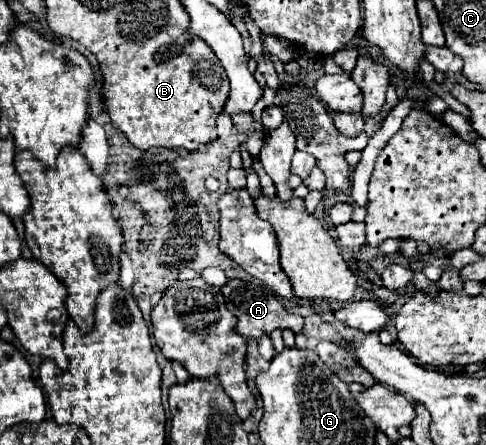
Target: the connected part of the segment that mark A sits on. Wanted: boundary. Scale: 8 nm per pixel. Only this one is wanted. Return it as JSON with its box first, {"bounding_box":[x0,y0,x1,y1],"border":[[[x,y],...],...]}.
{"bounding_box":[222,279,304,339],"border":[[[230,279],[224,287],[222,287],[222,295],[226,299],[226,307],[238,317],[238,325],[236,325],[236,333],[244,335],[244,337],[252,337],[258,339],[262,335],[268,335],[274,329],[292,329],[292,331],[300,331],[304,321],[300,315],[290,313],[282,301],[270,291],[264,289],[260,285],[254,283],[246,283],[240,279]]]}

